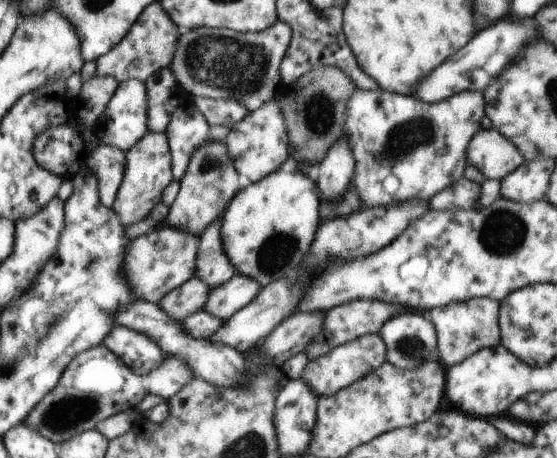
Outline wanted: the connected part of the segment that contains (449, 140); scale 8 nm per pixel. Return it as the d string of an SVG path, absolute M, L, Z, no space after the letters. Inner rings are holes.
M378 89L375 91L357 91L350 97L347 102L347 119L345 122L345 134L352 147L353 157L355 158L355 174L352 182L352 186L359 192L360 198L363 200L364 206L372 208L375 206L388 207L394 203L401 203L402 201L415 201L425 200L428 201L441 190L444 190L447 186L450 186L452 182L461 178L464 175L464 169L467 164L467 152L468 142L472 140L472 136L480 130L480 120L484 118L484 98L480 92L462 92L462 94L456 94L448 100L442 100L438 104L424 104L424 102L418 102L416 98L410 98L410 96L400 96L398 93L390 91L384 91Z

